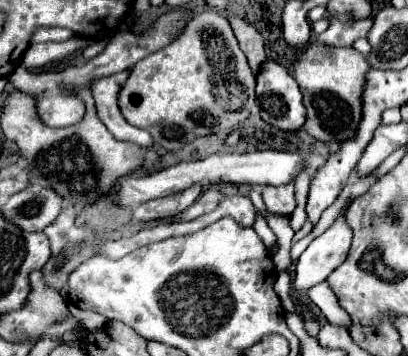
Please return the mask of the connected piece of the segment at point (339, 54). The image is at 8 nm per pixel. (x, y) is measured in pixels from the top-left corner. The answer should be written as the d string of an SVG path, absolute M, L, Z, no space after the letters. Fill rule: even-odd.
M318 41L310 43L300 59L294 63L294 79L304 95L308 111L304 131L324 143L342 143L354 139L356 123L360 123L360 95L364 91L364 79L370 65L356 49L326 47Z

